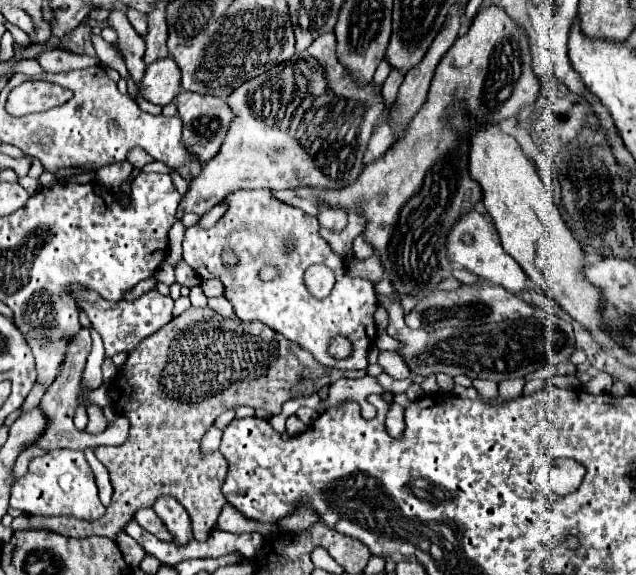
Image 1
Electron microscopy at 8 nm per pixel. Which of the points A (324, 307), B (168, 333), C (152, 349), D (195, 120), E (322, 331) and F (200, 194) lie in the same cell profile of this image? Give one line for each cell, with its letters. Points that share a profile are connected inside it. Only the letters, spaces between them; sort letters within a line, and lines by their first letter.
A E
B C
D
F

